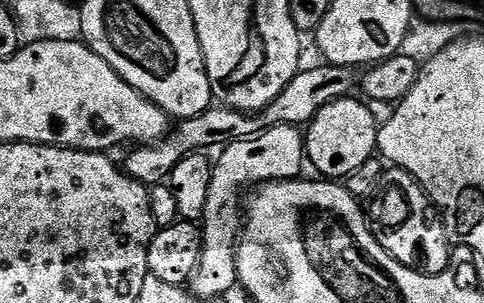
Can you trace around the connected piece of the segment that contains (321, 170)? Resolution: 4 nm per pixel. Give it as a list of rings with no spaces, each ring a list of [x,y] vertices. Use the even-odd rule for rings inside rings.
[[[357,96],[342,97],[336,103],[328,103],[305,126],[306,161],[314,164],[314,169],[318,172],[315,174],[323,178],[348,178],[352,171],[356,171],[356,167],[364,167],[364,163],[368,163],[368,159],[375,156],[379,128],[378,121],[372,119],[369,104]]]

